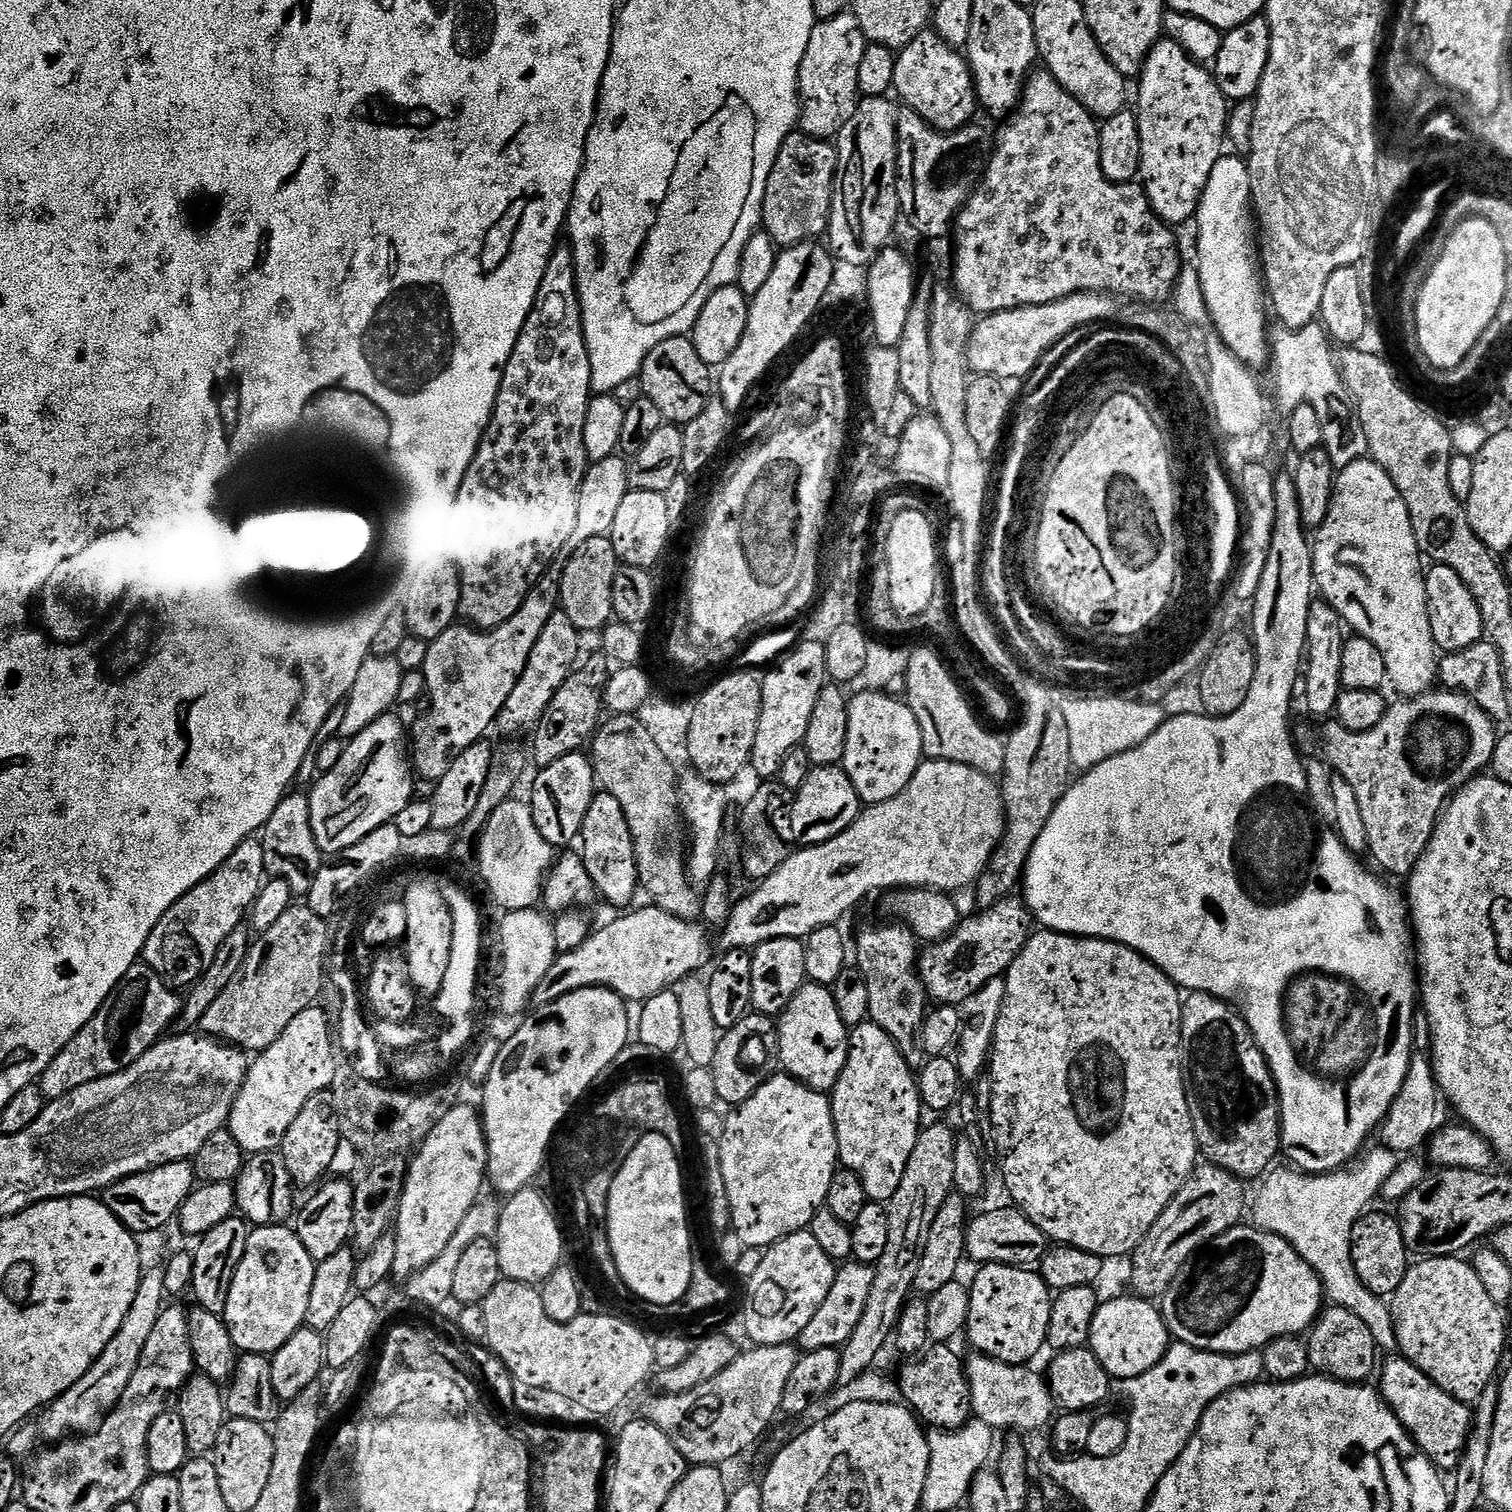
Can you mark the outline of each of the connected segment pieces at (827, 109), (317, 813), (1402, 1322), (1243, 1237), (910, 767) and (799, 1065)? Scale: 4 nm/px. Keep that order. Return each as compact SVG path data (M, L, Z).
M843 12L833 20L819 21L812 32L809 50L800 72L801 114L798 121L803 135L814 140L831 139L840 128L853 121L860 102L858 66L868 41L854 15Z
M385 714L379 719L373 721L372 724L366 726L364 732L358 733L350 743L347 745L344 757L336 764L336 769L333 772L328 772L320 781L316 784L316 789L310 792L309 797L309 812L312 815L312 821L310 827L313 830L313 836L317 840L317 845L320 847L321 852L329 854L329 852L337 852L337 854L343 854L348 848L354 846L358 842L362 842L366 837L374 830L378 830L383 824L390 824L395 821L396 816L407 804L414 800L414 794L412 794L412 776L414 780L414 772L410 767L410 748L404 745L404 724L398 717L392 716L393 714Z
M1459 1255L1455 1256L1432 1256L1431 1258L1424 1258L1421 1264L1414 1263L1407 1269L1404 1276L1404 1280L1400 1286L1398 1286L1392 1304L1392 1320L1396 1323L1396 1344L1401 1348L1399 1350L1402 1356L1412 1361L1417 1367L1423 1370L1431 1370L1437 1372L1441 1376L1439 1379L1443 1381L1445 1385L1453 1384L1456 1388L1478 1388L1477 1390L1484 1390L1492 1383L1492 1375L1496 1372L1496 1367L1500 1364L1500 1355L1504 1352L1504 1312L1505 1309L1498 1302L1494 1302L1490 1298L1489 1294L1486 1294L1486 1289L1482 1286L1482 1281L1478 1278L1478 1274L1475 1273L1474 1268L1467 1259L1461 1258Z
M1237 1226L1228 1229L1223 1236L1219 1236L1214 1241L1216 1253L1212 1256L1212 1261L1201 1270L1196 1276L1196 1281L1193 1282L1192 1288L1188 1288L1186 1295L1192 1300L1192 1312L1196 1312L1196 1316L1188 1316L1188 1324L1184 1324L1184 1336L1188 1336L1188 1344L1195 1348L1210 1352L1222 1352L1225 1354L1235 1354L1237 1352L1260 1352L1268 1347L1269 1344L1280 1340L1284 1337L1299 1337L1300 1332L1307 1333L1309 1329L1317 1323L1318 1317L1321 1315L1320 1303L1325 1303L1324 1285L1321 1284L1321 1279L1317 1275L1315 1269L1305 1262L1303 1257L1292 1248L1291 1244L1285 1241L1282 1237L1276 1236L1274 1233L1263 1232L1255 1226Z
M872 692L864 701L851 705L842 767L861 801L868 806L884 804L904 791L924 762L926 749L914 710L886 692Z
M805 983L800 991L793 997L791 1003L781 1013L776 1028L778 1057L789 1075L803 1082L808 1082L815 1090L828 1092L831 1091L838 1081L841 1073L848 1063L852 1052L849 1043L844 1044L844 1040L849 1037L849 1029L841 1020L841 1014L837 1008L833 991L821 983Z

